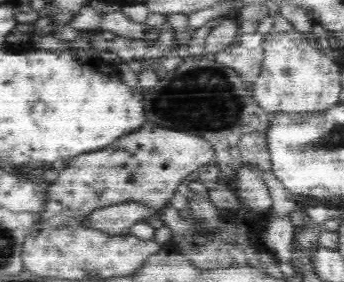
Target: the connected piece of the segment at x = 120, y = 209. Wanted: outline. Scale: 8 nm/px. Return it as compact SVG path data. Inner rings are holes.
M127 202L100 208L85 216L84 223L90 228L114 235L128 235L136 222L146 220L151 213L148 206Z

